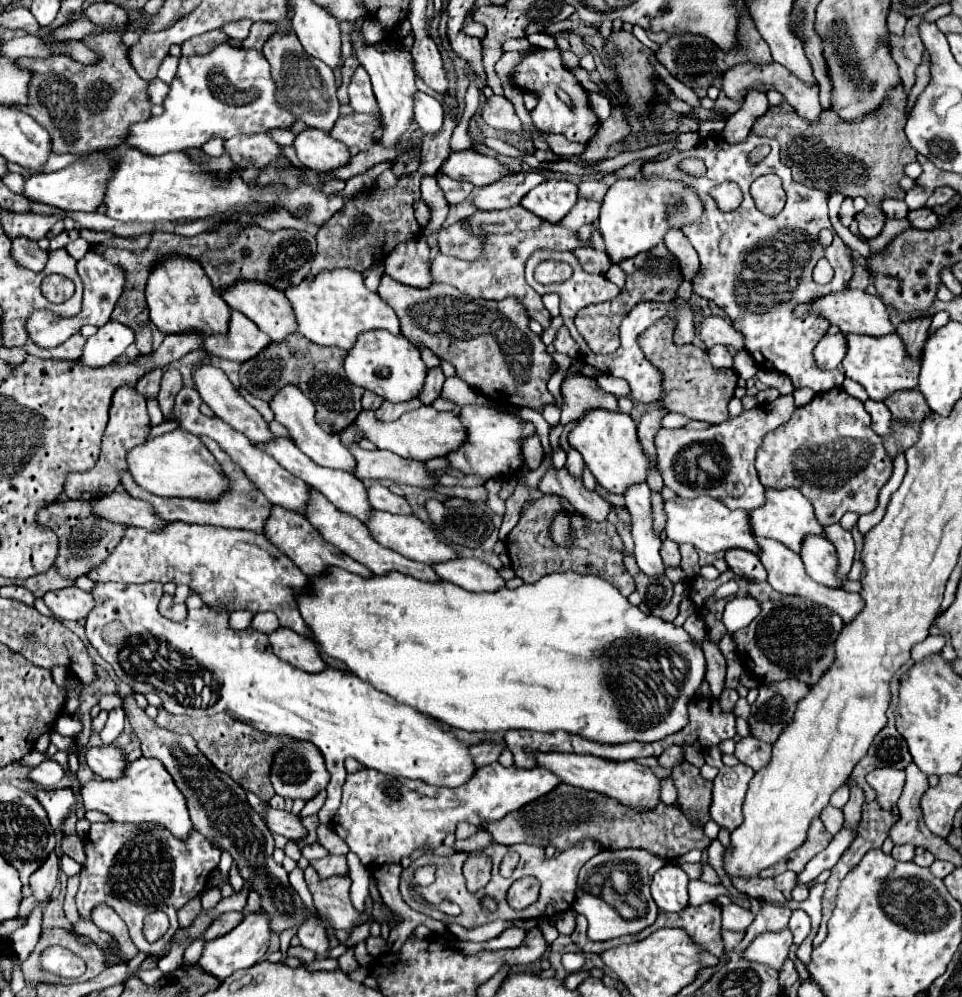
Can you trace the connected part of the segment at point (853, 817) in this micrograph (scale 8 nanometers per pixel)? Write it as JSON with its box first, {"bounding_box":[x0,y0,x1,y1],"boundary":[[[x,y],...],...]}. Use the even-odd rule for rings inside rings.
{"bounding_box":[843,787,865,833],"boundary":[[[851,787],[851,799],[847,801],[847,805],[843,807],[845,813],[845,825],[847,829],[853,829],[853,833],[857,833],[859,829],[859,821],[861,821],[861,807],[863,807],[865,799],[859,787]]]}

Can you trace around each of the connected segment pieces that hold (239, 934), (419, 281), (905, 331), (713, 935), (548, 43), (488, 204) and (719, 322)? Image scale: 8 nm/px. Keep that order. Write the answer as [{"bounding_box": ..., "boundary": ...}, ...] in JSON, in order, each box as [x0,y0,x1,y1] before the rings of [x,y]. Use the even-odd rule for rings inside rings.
[{"bounding_box":[197,911,271,981],"boundary":[[[257,911],[257,913],[249,913],[245,915],[245,919],[227,935],[223,935],[221,939],[209,941],[205,943],[203,955],[197,961],[199,967],[211,975],[215,975],[219,981],[227,979],[231,973],[235,973],[237,969],[247,969],[251,965],[255,965],[257,961],[263,959],[267,947],[269,947],[269,937],[271,937],[271,927],[269,927],[269,915],[265,911]]]},{"bounding_box":[385,237,431,287],"boundary":[[[415,237],[409,243],[399,243],[385,259],[385,273],[395,281],[411,287],[431,285],[429,275],[429,245],[425,239]]]},{"bounding_box":[897,319,931,359],"boundary":[[[915,319],[915,321],[903,321],[899,327],[897,327],[897,335],[903,339],[903,345],[909,353],[911,359],[917,357],[917,353],[921,351],[923,347],[923,341],[929,333],[929,323],[931,319]]]},{"bounding_box":[649,903,723,949],"boundary":[[[703,903],[699,907],[687,907],[679,913],[659,913],[657,921],[649,927],[649,931],[659,927],[679,927],[689,931],[689,937],[695,945],[723,949],[723,941],[719,935],[719,905]]]},{"bounding_box":[527,33,557,49],"boundary":[[[533,33],[533,35],[529,35],[527,39],[529,39],[531,45],[541,47],[541,49],[553,49],[553,47],[557,47],[555,39],[553,39],[551,35],[545,35],[545,33]]]},{"bounding_box":[475,169,547,209],"boundary":[[[539,169],[509,173],[507,177],[501,177],[499,181],[483,187],[479,195],[475,197],[475,205],[479,209],[509,209],[515,207],[523,195],[529,193],[531,187],[537,187],[545,183],[547,177]]]},{"bounding_box":[697,315,743,349],"boundary":[[[707,315],[703,317],[703,321],[699,323],[699,329],[697,329],[701,341],[705,343],[705,347],[713,347],[717,343],[721,345],[731,345],[735,349],[743,349],[743,341],[739,337],[739,333],[735,333],[731,321],[727,319],[721,319],[717,315]]]}]

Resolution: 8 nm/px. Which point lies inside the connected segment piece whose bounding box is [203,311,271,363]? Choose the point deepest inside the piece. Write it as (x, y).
(243, 339)

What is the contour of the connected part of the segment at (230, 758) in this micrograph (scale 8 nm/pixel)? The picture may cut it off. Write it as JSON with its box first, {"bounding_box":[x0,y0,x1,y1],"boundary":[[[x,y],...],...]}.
{"bounding_box":[155,709,291,801],"boundary":[[[159,709],[159,715],[155,719],[163,729],[179,733],[179,735],[191,735],[197,741],[197,749],[223,773],[233,777],[235,783],[239,783],[245,791],[255,793],[261,801],[269,801],[273,797],[273,785],[271,785],[271,761],[275,761],[275,755],[291,743],[287,737],[271,737],[267,733],[255,731],[251,725],[233,719],[227,713],[217,713],[211,717],[183,717],[183,715],[171,715],[165,709]]]}

